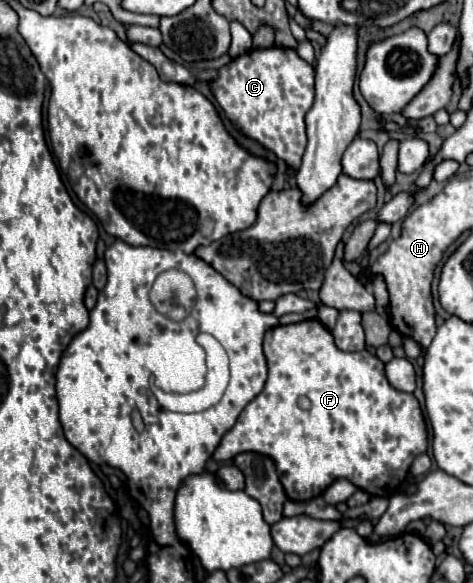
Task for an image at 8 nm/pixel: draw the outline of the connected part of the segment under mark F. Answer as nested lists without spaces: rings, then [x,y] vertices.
[[[315,318],[267,330],[263,350],[269,366],[265,388],[243,408],[213,458],[233,460],[239,452],[259,452],[273,458],[289,500],[311,500],[337,478],[345,478],[373,496],[393,496],[407,478],[415,456],[427,452],[427,426],[417,398],[395,390],[385,378],[383,362],[371,352],[339,350],[331,332]]]

